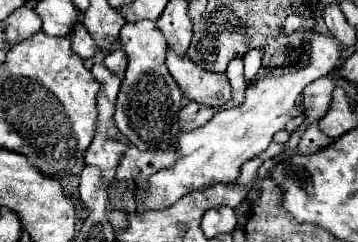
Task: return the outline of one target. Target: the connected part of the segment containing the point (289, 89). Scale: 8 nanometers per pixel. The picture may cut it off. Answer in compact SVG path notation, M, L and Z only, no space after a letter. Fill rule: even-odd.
M314 33L310 47L306 49L310 63L296 67L274 67L266 69L266 73L254 81L246 89L246 101L236 109L218 111L206 125L194 131L180 131L176 151L178 159L172 167L156 171L146 189L144 205L146 209L166 209L174 205L180 197L204 191L216 183L234 183L240 175L240 165L254 155L268 149L274 133L282 131L284 125L298 115L298 99L304 87L310 81L316 81L322 75L328 75L330 69L338 65L340 49L336 39L330 39L322 33Z

